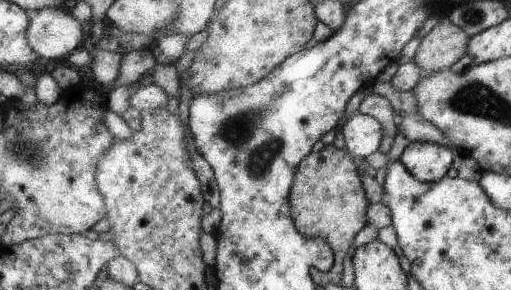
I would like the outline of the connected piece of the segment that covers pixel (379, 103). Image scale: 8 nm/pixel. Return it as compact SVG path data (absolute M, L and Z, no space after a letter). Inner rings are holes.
M368 94L358 104L358 108L352 112L354 113L371 116L382 126L382 138L380 138L377 150L386 154L396 134L396 119L398 118L390 107L388 99L380 95Z

